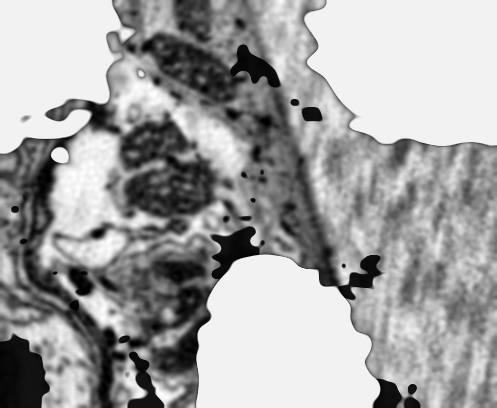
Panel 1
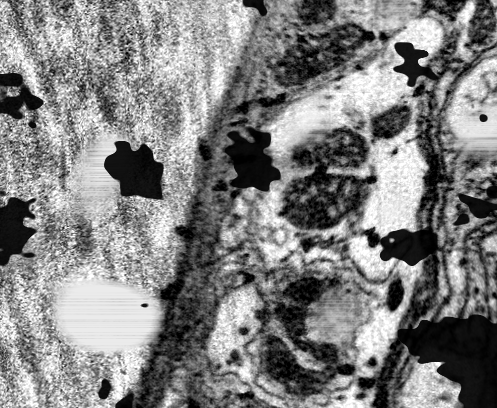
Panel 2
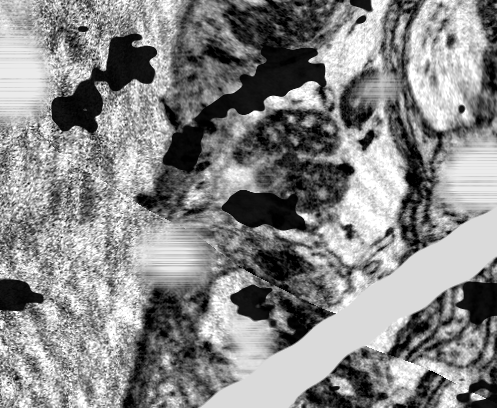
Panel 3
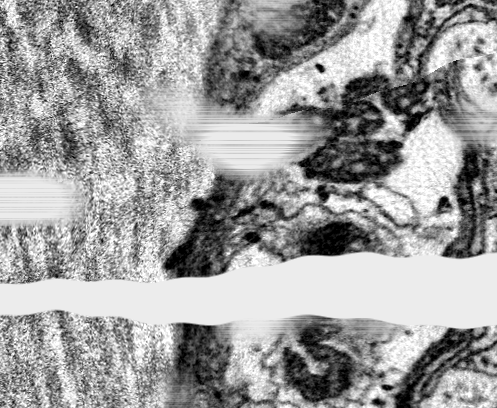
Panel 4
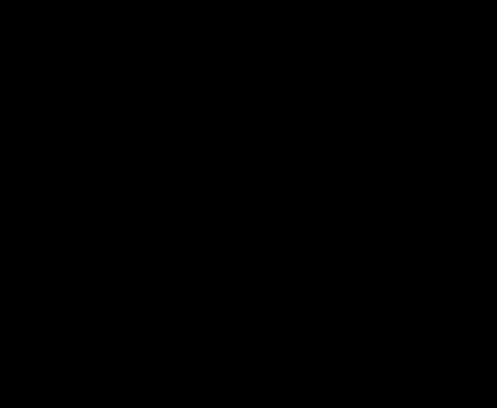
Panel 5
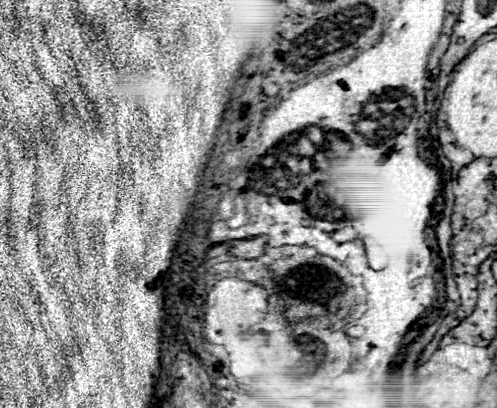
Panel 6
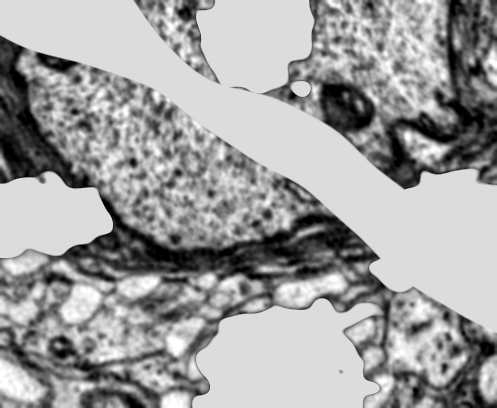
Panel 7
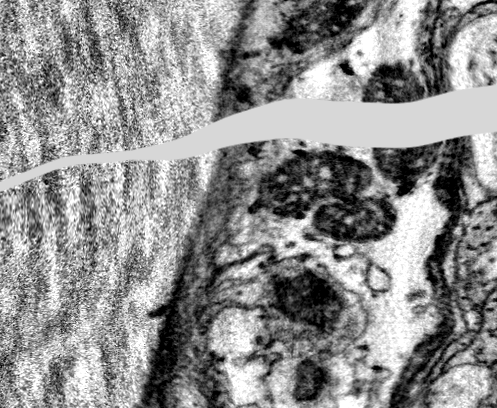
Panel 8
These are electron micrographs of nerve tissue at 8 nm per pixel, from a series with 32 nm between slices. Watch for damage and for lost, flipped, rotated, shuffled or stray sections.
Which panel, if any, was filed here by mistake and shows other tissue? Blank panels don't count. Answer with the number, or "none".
7

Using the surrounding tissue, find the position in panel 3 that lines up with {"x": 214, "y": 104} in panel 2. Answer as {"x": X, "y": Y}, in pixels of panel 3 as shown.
{"x": 166, "y": 54}

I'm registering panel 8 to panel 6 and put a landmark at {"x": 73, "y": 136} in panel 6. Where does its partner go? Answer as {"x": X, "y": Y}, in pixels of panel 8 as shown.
{"x": 79, "y": 122}

